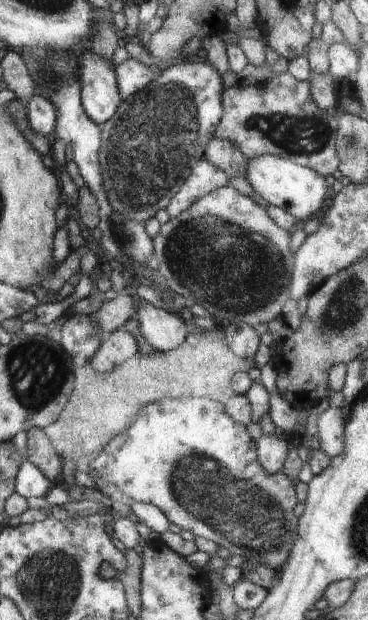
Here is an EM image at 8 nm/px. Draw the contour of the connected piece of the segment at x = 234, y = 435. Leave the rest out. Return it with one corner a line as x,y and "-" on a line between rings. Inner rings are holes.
164,396
158,402
152,402
148,406
144,406
140,410
140,414
132,420
130,428
126,432
120,432
116,438
112,438
93,459
91,465
92,480
94,487
98,489
104,496
110,498
112,502
120,502
124,506
132,507
136,502
149,503
156,506
169,519
170,523
174,523
180,529
188,530
197,538
204,538
216,542
220,547
224,547
230,551
232,555
246,557
254,563
262,564
280,564
288,560
290,550
294,546
294,537
297,534
297,518
293,516
293,509
297,506
297,497
295,485
297,481
287,478
287,475
278,472
272,475
265,474
257,460
256,444
253,442
246,430
246,427
236,423
231,416
225,412
224,405
207,397
186,397
180,400
170,400
168,396

